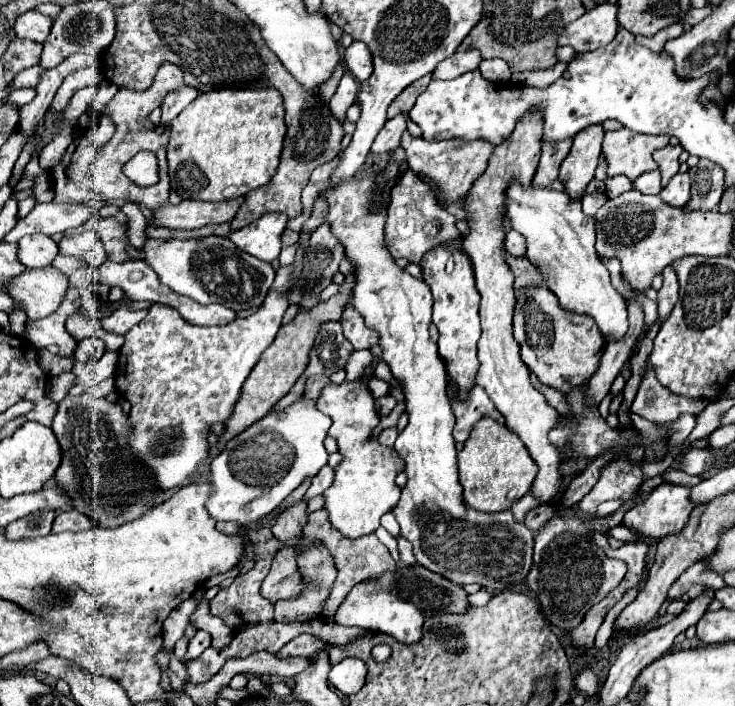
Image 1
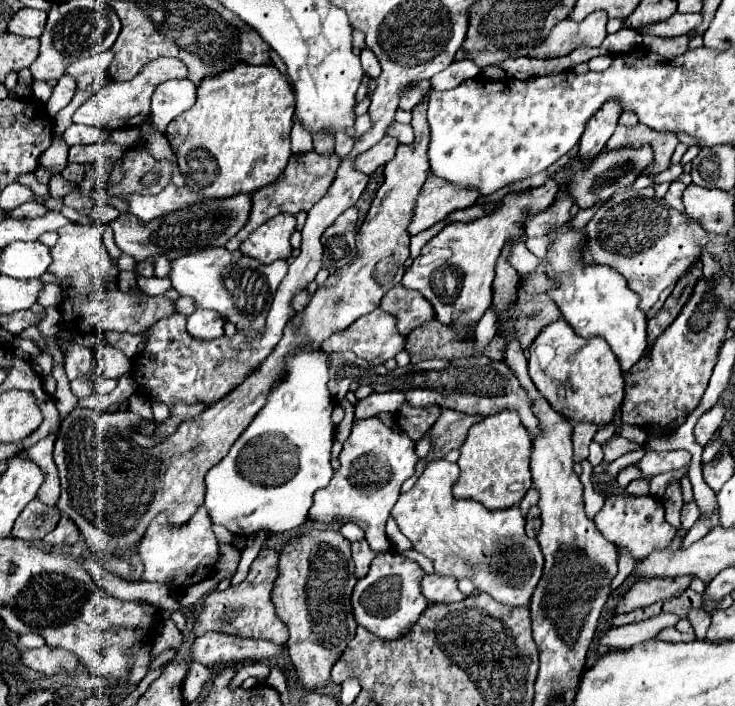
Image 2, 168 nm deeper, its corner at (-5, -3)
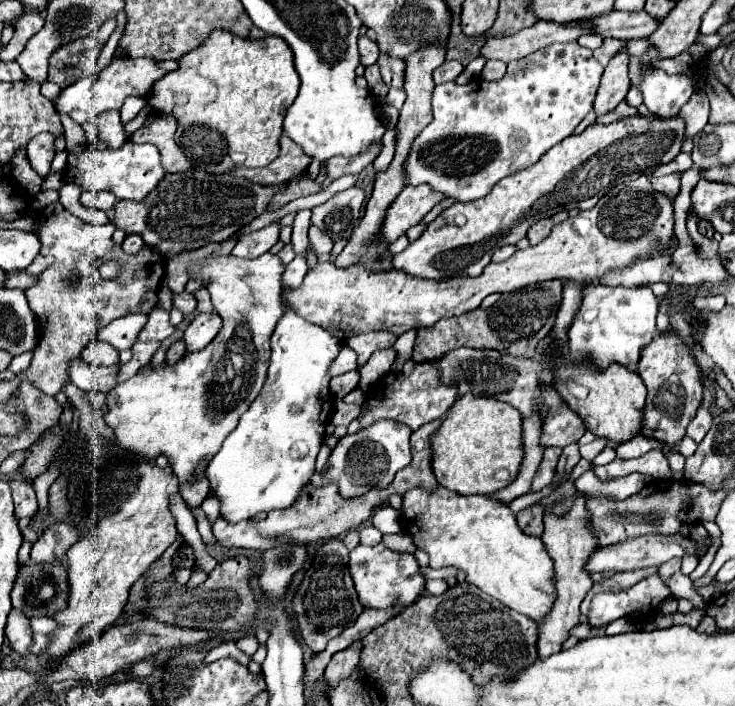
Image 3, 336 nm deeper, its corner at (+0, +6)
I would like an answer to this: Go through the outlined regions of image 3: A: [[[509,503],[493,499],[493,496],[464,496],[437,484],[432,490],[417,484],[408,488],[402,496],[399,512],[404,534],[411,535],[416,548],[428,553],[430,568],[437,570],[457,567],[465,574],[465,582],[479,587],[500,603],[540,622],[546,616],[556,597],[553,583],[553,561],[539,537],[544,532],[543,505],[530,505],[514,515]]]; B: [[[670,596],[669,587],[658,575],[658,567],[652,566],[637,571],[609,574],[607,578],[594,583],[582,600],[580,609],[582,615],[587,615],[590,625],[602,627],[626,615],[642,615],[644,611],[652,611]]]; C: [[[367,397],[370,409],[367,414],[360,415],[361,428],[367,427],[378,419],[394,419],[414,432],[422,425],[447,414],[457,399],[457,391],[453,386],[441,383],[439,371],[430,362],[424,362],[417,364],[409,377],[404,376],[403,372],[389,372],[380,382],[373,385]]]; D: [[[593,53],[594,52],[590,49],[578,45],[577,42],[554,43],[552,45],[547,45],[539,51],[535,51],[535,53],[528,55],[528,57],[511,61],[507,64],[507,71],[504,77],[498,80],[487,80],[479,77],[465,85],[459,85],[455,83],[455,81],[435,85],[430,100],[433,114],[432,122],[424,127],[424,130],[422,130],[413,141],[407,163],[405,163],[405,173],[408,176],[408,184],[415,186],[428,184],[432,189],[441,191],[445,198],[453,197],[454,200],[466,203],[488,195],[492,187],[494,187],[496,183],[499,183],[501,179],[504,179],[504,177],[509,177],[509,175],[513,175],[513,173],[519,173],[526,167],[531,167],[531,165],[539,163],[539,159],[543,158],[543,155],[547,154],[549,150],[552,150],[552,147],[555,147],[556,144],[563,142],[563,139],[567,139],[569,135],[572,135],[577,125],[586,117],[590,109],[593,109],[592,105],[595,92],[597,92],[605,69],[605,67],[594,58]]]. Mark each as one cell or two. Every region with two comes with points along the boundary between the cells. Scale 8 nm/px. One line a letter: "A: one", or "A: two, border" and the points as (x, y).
A: two, border (516, 515), (515, 520), (517, 524), (525, 532), (538, 538)
B: two, border (657, 574), (646, 575), (632, 586), (597, 594), (590, 601), (587, 616)
C: one
D: one

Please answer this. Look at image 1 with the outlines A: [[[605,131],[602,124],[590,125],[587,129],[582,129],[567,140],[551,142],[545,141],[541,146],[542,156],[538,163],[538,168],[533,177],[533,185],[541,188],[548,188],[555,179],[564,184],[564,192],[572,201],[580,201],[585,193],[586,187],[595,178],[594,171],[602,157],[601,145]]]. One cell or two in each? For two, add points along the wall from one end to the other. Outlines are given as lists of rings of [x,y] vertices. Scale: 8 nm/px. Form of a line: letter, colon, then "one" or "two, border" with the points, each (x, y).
A: two, border (573, 138), (570, 149), (558, 167), (557, 178)

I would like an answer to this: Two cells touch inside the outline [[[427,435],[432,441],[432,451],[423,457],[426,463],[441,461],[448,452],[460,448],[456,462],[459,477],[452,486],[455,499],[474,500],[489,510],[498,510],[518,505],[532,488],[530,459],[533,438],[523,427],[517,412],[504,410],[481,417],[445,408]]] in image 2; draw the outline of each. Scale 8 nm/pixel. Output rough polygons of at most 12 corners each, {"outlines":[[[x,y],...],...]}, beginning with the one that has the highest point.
{"outlines":[[[442,409],[427,435],[432,451],[426,463],[461,448],[479,415]],[[515,411],[472,424],[455,499],[518,505],[532,441]]]}

